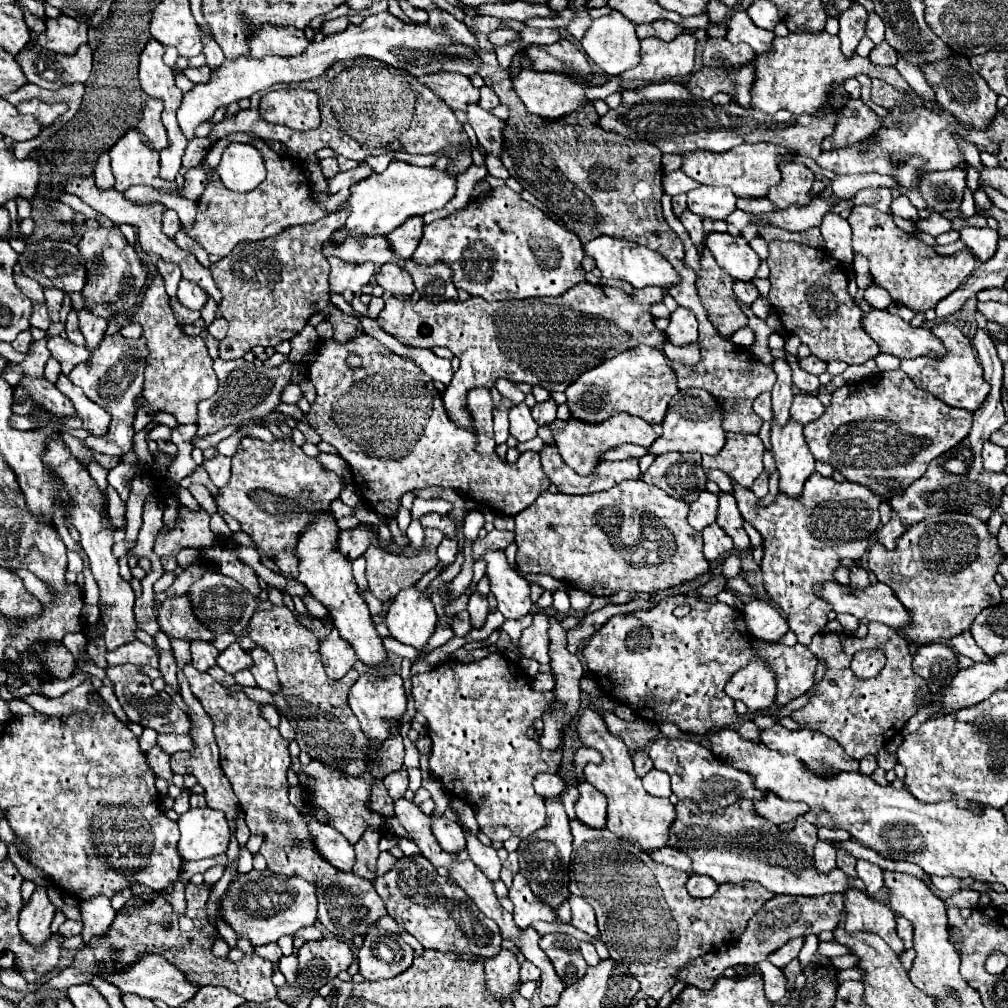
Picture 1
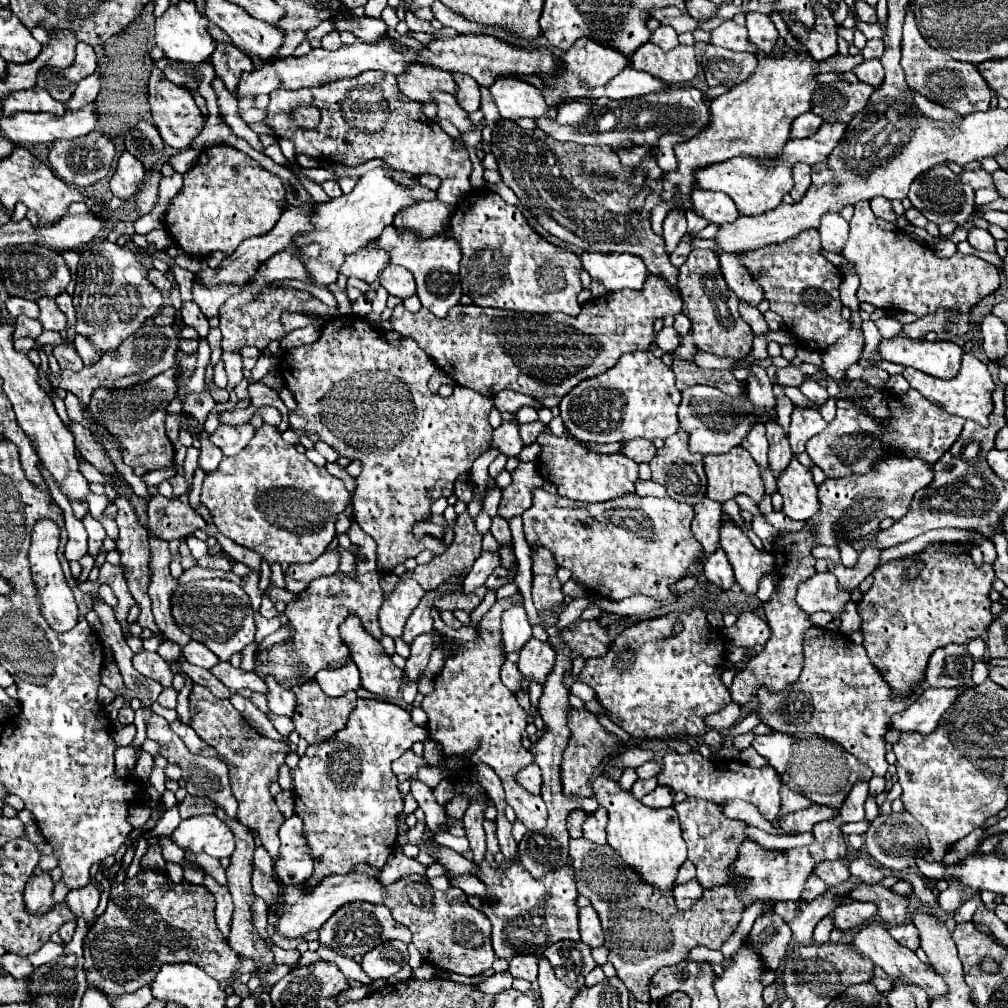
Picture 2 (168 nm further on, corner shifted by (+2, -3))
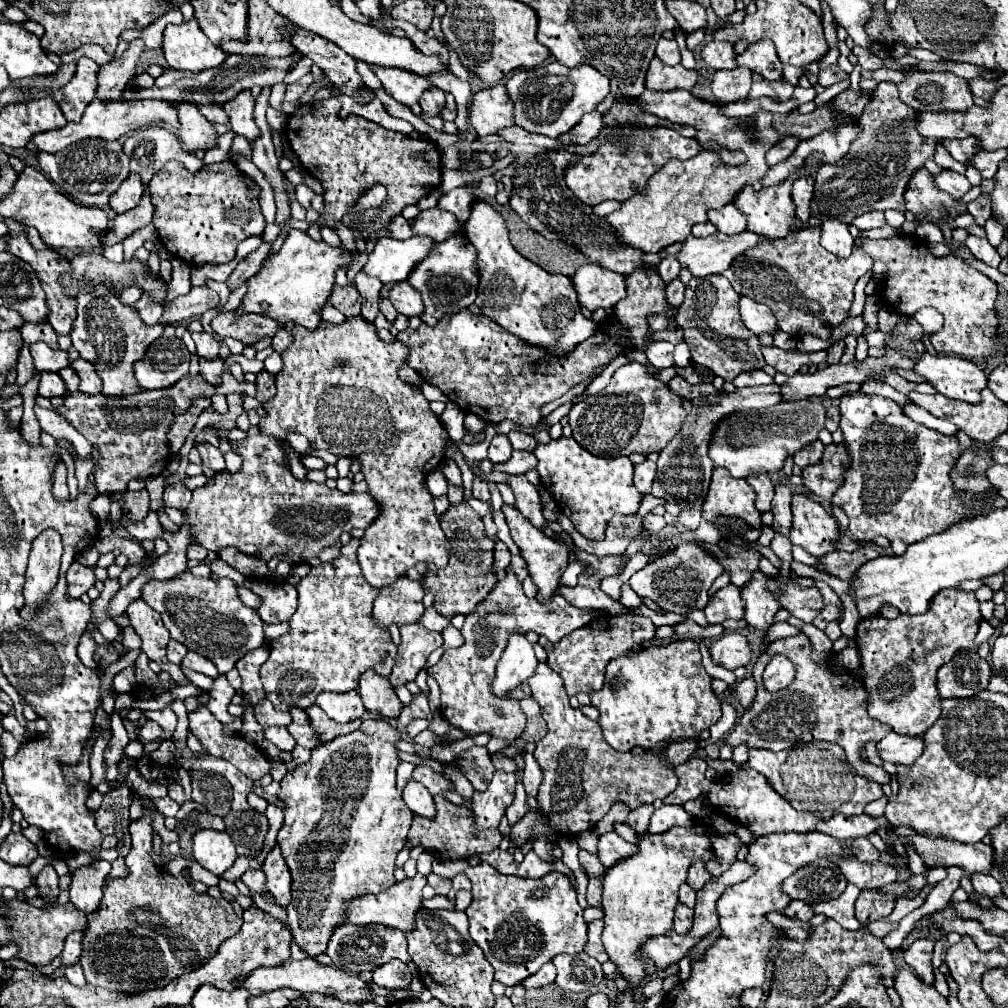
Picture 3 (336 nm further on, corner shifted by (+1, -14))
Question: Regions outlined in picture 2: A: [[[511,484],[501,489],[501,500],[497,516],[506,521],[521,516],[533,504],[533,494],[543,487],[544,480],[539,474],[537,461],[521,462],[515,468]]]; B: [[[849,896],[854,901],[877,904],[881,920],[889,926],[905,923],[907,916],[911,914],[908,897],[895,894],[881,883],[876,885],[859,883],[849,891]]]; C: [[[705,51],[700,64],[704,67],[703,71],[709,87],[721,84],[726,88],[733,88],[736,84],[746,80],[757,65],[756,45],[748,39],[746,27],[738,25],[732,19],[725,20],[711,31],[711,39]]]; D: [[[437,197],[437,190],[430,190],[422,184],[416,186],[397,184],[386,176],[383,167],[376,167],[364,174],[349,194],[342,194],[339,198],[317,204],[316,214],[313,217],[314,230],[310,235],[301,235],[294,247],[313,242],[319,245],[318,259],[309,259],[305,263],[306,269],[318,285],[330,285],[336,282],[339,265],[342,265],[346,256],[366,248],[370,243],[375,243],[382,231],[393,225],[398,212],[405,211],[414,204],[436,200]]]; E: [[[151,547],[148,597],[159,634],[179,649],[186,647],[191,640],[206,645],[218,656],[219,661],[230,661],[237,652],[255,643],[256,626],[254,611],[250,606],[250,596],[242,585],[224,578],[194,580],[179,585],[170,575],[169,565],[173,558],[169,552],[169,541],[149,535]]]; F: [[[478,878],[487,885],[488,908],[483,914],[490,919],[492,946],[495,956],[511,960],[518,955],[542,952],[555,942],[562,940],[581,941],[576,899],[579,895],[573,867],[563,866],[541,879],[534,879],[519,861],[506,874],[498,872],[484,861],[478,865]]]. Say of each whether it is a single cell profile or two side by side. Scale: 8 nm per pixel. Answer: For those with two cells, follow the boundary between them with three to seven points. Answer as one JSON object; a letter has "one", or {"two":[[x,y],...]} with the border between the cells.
{"A":"one","B":"one","C":{"two":[[708,43],[734,51],[757,53]]},"D":"one","E":{"two":[[179,585],[173,591],[170,599],[171,615],[175,623],[192,639]]},"F":"one"}

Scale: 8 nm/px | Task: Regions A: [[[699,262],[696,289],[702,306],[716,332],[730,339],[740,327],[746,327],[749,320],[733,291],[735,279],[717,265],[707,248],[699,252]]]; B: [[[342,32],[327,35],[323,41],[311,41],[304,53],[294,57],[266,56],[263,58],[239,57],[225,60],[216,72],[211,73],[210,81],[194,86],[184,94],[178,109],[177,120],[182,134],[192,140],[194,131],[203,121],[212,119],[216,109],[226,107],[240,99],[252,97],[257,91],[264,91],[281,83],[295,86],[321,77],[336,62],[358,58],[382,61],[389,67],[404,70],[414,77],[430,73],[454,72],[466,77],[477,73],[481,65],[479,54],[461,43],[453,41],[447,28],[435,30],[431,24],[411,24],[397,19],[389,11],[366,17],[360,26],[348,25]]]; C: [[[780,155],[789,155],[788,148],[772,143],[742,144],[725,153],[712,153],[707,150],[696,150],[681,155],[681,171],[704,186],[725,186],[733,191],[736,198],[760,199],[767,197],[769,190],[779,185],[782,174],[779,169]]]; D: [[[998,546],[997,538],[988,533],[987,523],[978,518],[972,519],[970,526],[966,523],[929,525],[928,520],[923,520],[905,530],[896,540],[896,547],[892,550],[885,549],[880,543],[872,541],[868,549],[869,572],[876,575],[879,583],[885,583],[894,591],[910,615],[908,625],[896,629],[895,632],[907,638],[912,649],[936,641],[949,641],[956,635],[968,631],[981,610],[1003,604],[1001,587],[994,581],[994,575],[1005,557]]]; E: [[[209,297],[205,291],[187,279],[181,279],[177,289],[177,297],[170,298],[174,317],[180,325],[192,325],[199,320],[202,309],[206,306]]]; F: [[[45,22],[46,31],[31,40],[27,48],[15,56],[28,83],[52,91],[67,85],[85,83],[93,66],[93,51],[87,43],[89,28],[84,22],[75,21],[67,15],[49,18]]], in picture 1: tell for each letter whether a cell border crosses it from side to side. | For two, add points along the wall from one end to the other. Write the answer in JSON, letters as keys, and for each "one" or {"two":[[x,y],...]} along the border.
{"A":"one","B":"one","C":"one","D":"one","E":{"two":[[176,298],[188,308],[200,312]]},"F":{"two":[[86,42],[70,55],[64,55],[29,43]]}}

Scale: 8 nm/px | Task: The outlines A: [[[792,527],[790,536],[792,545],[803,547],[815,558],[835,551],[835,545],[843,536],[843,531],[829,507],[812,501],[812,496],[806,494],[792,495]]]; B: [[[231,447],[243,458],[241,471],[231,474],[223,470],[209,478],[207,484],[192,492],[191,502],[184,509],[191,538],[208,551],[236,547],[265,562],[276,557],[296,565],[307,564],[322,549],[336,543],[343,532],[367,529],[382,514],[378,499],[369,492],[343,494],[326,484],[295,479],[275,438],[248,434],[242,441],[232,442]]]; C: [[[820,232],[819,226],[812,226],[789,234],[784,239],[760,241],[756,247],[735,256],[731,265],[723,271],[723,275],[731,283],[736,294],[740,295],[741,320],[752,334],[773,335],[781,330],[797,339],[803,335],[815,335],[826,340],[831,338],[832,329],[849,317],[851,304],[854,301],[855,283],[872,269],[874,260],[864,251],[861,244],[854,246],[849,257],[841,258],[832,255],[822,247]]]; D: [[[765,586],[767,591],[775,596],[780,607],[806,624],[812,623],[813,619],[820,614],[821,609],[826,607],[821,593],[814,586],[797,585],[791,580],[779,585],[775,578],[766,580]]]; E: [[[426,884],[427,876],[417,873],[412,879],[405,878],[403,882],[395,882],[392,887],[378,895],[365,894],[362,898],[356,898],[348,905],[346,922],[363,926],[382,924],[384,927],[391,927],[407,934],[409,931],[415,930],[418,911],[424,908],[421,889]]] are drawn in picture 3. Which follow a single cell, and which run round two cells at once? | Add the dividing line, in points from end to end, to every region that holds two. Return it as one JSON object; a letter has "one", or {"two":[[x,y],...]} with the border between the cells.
{"A":"one","B":"one","C":{"two":[[740,297],[747,296],[764,304],[776,319],[777,326],[780,329]]},"D":"one","E":"one"}

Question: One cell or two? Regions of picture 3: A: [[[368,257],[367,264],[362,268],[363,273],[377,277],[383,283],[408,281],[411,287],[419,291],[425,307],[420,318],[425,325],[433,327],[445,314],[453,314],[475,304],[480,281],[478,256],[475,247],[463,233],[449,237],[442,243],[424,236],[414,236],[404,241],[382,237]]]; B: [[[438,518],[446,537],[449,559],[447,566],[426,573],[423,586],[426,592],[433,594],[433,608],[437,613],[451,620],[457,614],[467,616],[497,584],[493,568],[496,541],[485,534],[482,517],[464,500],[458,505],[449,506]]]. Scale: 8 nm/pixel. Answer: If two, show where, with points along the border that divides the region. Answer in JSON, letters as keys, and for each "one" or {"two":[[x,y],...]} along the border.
{"A":{"two":[[435,242],[427,256],[408,275],[407,280]]},"B":"one"}

